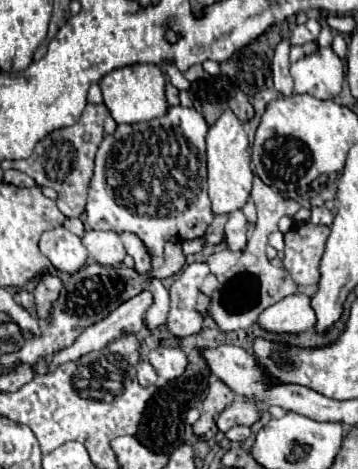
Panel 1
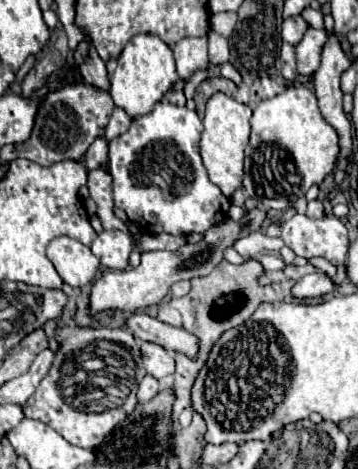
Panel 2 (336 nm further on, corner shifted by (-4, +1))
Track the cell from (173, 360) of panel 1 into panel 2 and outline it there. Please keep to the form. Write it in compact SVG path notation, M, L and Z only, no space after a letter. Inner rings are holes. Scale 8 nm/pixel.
M143 342L141 344L141 356L143 356L143 366L149 376L153 378L165 378L175 372L175 360L173 354L167 352L163 346L153 344L153 342Z

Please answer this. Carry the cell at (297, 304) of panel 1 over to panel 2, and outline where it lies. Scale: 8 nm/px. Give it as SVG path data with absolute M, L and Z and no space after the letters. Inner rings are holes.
M313 272L303 276L295 286L293 286L293 296L297 298L315 298L333 292L333 282L325 272Z

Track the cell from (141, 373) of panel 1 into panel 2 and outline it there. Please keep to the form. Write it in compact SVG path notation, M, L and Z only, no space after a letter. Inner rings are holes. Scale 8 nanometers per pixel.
M145 376L139 384L139 390L137 390L137 400L139 402L149 402L155 394L159 392L159 382L151 376Z

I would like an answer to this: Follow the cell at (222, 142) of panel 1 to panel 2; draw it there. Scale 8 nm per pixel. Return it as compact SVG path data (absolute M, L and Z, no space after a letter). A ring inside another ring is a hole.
M217 92L209 98L205 118L203 118L203 134L199 142L199 152L203 158L203 166L209 172L209 180L221 188L221 192L231 198L231 194L241 188L243 180L243 150L249 142L249 118L251 108L241 104L222 92Z

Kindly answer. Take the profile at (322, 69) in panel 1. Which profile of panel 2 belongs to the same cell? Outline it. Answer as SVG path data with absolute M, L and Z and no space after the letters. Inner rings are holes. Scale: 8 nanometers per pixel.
M307 28L303 40L295 44L295 56L297 56L297 70L303 76L311 76L319 64L321 64L321 50L327 42L327 32L325 30L315 30Z

